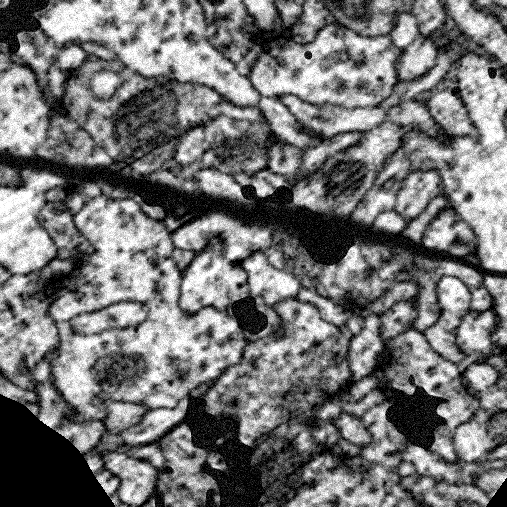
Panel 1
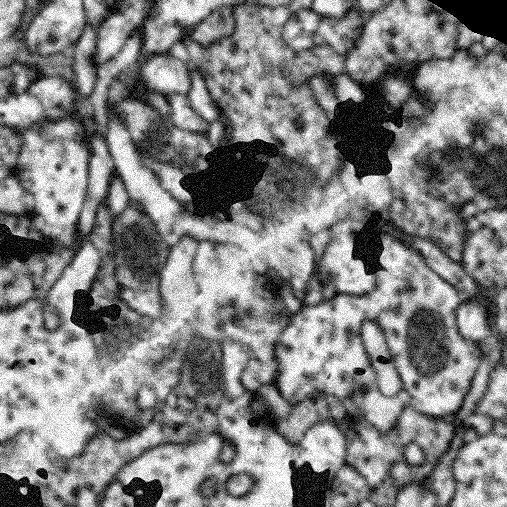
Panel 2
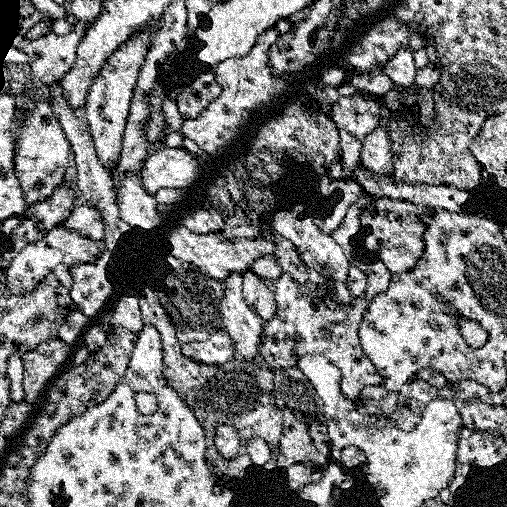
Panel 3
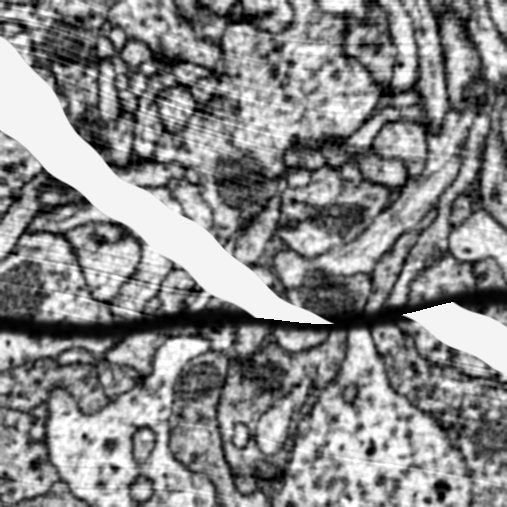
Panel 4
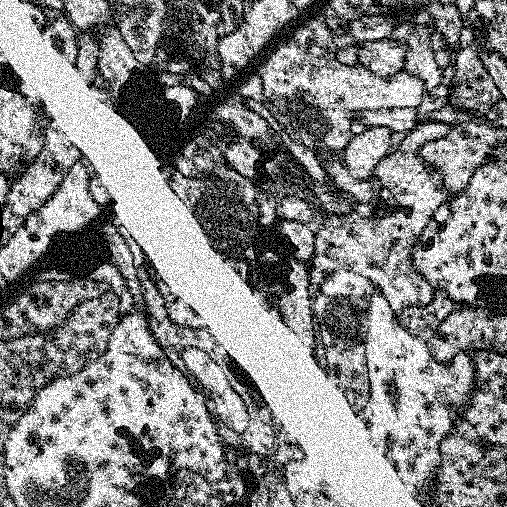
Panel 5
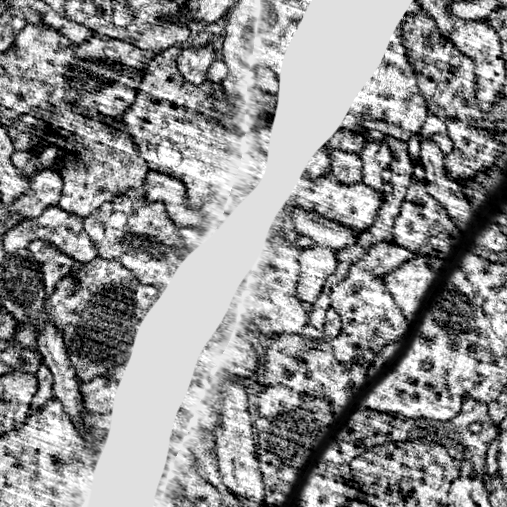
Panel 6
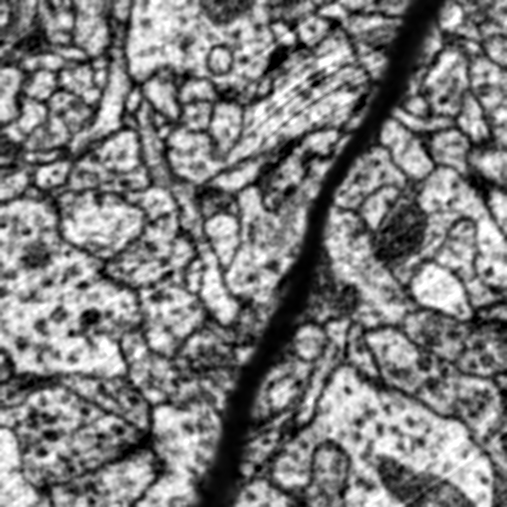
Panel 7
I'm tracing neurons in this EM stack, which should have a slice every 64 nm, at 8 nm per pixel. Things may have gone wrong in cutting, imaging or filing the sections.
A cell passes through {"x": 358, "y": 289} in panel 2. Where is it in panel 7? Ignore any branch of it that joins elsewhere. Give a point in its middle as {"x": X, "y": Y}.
{"x": 99, "y": 223}

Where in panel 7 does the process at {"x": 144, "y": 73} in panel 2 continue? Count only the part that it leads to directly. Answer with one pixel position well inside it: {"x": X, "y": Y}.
{"x": 406, "y": 153}

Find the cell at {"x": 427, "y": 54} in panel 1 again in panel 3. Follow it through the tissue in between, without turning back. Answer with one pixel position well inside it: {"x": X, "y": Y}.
{"x": 86, "y": 221}

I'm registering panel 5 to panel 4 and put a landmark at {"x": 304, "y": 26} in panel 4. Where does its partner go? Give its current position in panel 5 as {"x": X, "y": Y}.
{"x": 270, "y": 2}

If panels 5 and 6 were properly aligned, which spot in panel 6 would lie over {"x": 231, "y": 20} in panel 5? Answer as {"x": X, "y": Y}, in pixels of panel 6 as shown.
{"x": 117, "y": 97}

